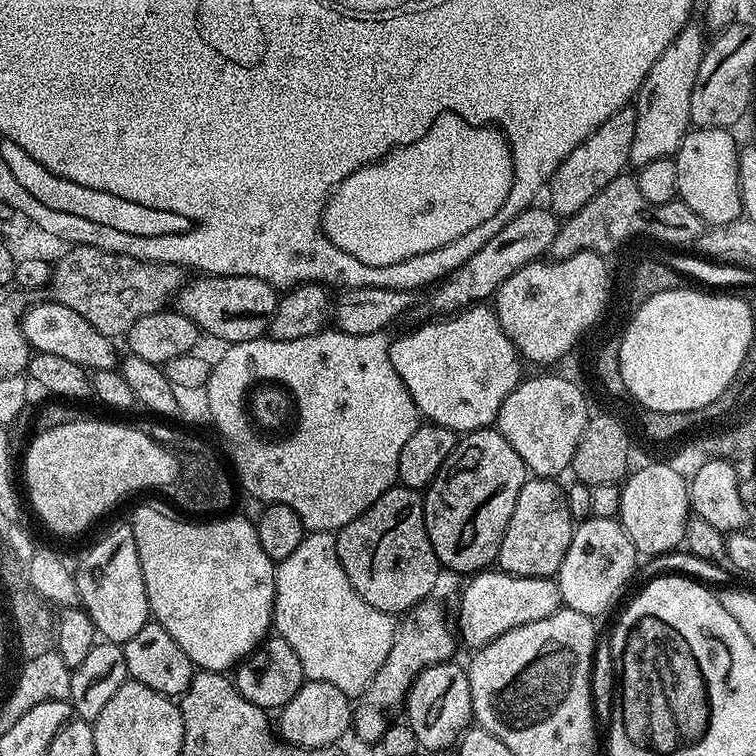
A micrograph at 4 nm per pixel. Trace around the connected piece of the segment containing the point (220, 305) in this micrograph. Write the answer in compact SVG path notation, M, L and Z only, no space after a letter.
M210 274L185 283L192 288L192 316L199 331L224 344L259 339L268 329L276 308L278 294L272 285L247 274Z

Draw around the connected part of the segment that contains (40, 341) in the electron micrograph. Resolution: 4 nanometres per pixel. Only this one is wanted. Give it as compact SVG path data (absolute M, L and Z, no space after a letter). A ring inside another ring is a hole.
M47 303L36 304L33 308L25 307L20 317L20 329L33 353L55 354L57 358L66 358L66 362L74 362L80 368L92 372L117 367L118 355L112 345L115 343L109 337L94 330L94 326L90 326L82 314L74 314L70 306Z

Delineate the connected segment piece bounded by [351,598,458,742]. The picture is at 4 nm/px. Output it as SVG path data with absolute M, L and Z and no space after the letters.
M432 598L421 601L397 623L394 646L390 646L386 662L382 662L382 666L368 683L368 689L355 705L351 727L358 738L379 742L390 723L388 712L394 711L399 704L401 707L407 701L408 688L416 681L416 675L423 668L453 659L452 651L458 648L458 640L450 627L449 617L448 620L444 617L443 606L434 601Z

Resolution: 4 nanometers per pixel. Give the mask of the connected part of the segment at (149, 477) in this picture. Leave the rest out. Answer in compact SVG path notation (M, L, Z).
M84 418L36 434L24 456L24 480L28 483L28 496L32 499L33 510L50 531L72 536L90 527L107 508L114 507L131 492L140 492L143 488L167 489L175 485L178 471L175 455L159 439L156 440L151 440L146 433L128 424Z

